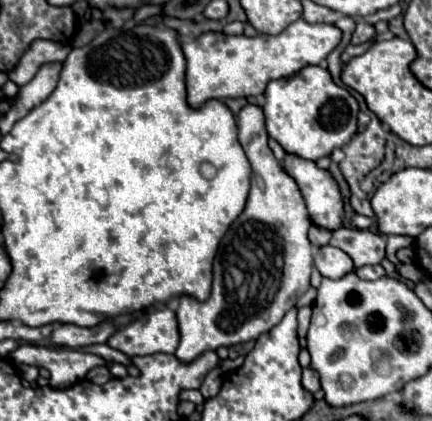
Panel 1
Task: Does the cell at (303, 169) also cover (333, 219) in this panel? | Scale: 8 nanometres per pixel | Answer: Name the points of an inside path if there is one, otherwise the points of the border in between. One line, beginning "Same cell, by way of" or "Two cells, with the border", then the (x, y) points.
Same cell, by way of (325, 203), (333, 216)

